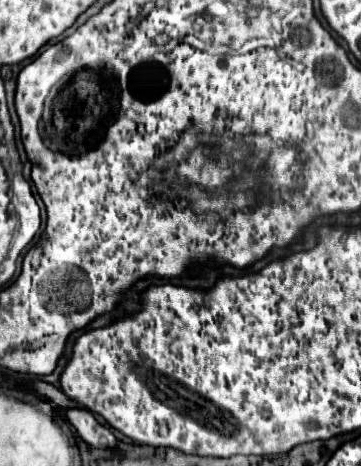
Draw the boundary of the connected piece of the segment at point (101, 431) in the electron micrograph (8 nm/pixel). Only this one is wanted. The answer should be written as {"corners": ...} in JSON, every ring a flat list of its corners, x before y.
{"corners":[[72,408,66,412,66,416,68,416,70,424,76,428,78,436,86,444,90,444,94,448,102,448,102,450,116,448,118,440,114,438,114,434,106,426,98,424,98,420,92,416,92,412,82,410,82,408]]}

